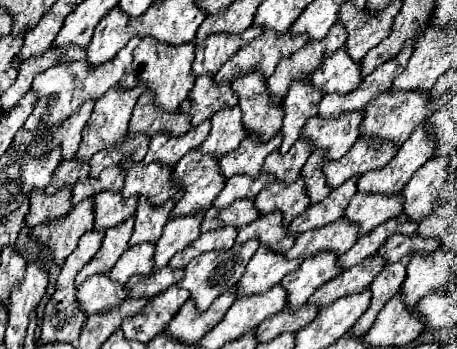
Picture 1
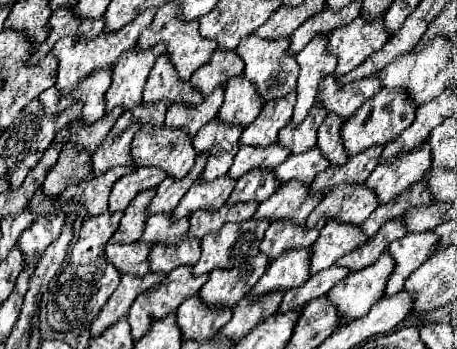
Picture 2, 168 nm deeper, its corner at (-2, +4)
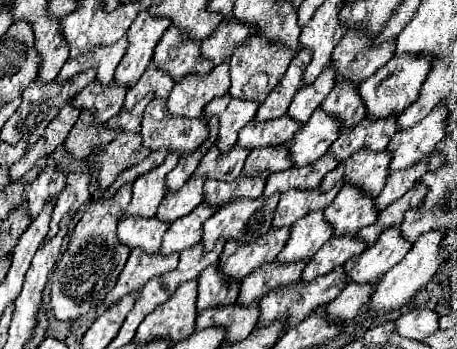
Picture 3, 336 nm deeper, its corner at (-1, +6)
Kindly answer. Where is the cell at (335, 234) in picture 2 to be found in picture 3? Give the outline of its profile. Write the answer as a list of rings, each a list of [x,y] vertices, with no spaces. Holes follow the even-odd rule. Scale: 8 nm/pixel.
[[[343,186],[335,202],[325,210],[325,218],[333,224],[335,234],[357,234],[361,228],[373,224],[377,216],[375,198],[361,194],[357,186]]]

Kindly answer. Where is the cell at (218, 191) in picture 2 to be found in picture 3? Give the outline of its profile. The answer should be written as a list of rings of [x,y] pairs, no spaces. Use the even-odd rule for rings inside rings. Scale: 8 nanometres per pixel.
[[[213,144],[193,176],[209,176],[215,180],[231,182],[237,178],[237,174],[241,174],[247,156],[249,156],[249,150],[241,150],[241,146],[237,144],[231,146],[227,154],[219,154],[217,144]]]

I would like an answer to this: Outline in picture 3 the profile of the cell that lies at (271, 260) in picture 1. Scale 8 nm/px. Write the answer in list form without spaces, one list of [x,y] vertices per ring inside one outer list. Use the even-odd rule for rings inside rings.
[[[319,186],[315,190],[287,190],[285,194],[281,194],[279,206],[273,216],[273,226],[275,228],[293,226],[293,222],[299,220],[301,216],[305,216],[313,210],[319,210],[319,208],[321,210],[327,208],[339,190],[341,190],[341,186],[333,186],[333,190],[329,190],[329,194],[321,194]]]

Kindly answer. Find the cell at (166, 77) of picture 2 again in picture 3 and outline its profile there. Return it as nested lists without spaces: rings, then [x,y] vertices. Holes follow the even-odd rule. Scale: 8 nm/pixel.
[[[169,26],[161,36],[153,62],[169,72],[173,80],[181,80],[185,74],[199,74],[205,76],[213,68],[213,62],[201,58],[201,44],[193,42],[191,38],[183,38],[179,26]]]

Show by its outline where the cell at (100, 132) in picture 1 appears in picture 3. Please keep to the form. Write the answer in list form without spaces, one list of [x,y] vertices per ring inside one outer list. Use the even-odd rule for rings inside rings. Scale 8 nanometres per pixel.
[[[143,10],[135,22],[131,24],[127,36],[129,36],[129,48],[123,60],[119,62],[115,70],[115,82],[121,86],[135,86],[145,68],[151,62],[153,50],[171,24],[171,18],[157,18],[151,16],[147,10]]]

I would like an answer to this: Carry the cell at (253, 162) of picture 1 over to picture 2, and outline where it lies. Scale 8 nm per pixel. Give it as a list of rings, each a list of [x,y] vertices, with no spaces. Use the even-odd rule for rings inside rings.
[[[296,92],[284,96],[282,100],[266,102],[260,116],[244,128],[240,136],[240,146],[270,146],[276,142],[278,132],[290,124],[292,110],[296,102]]]

